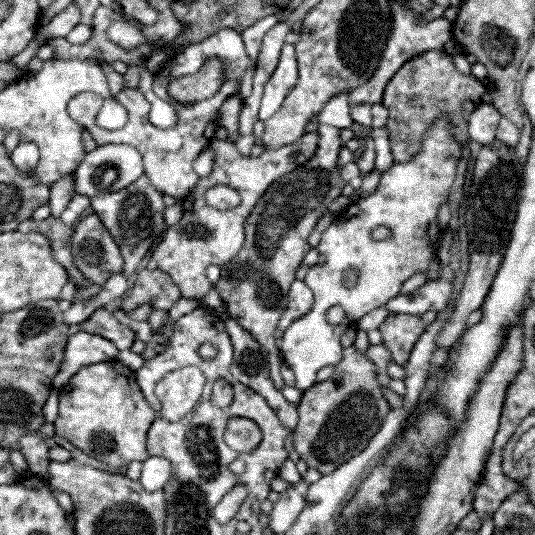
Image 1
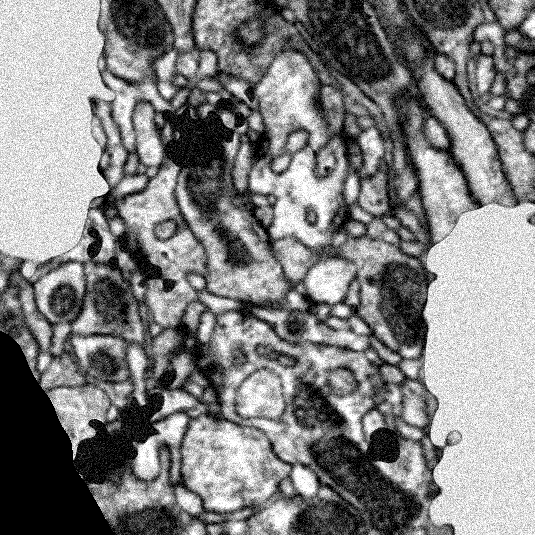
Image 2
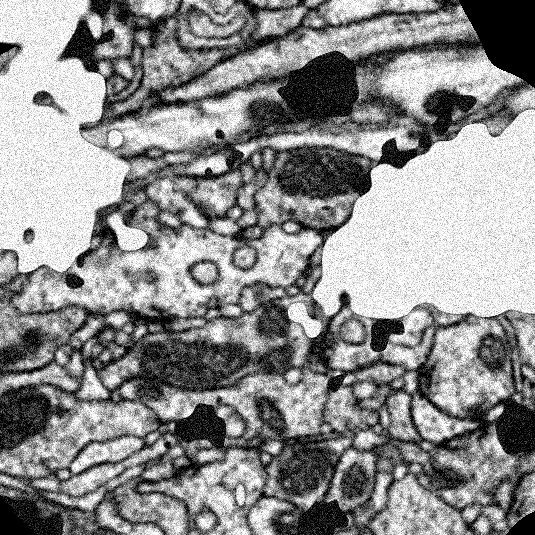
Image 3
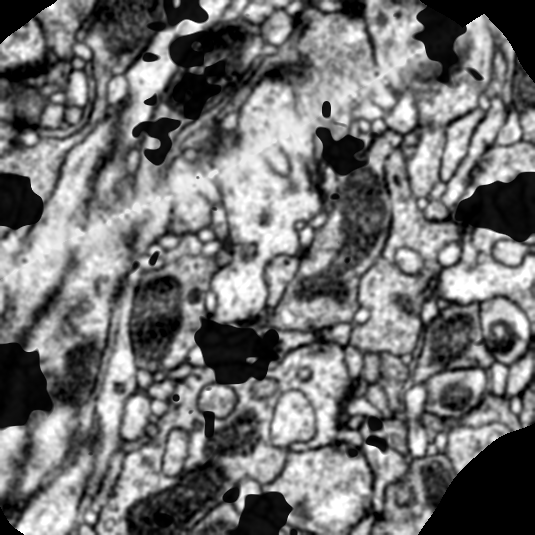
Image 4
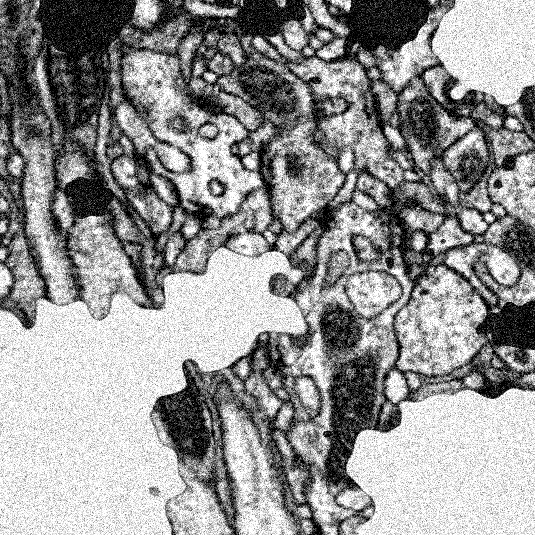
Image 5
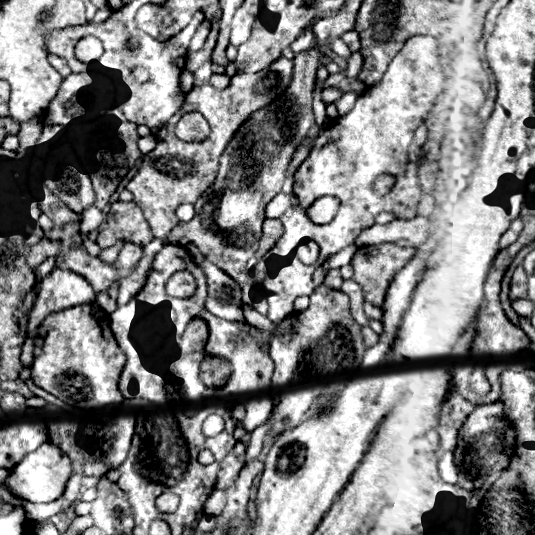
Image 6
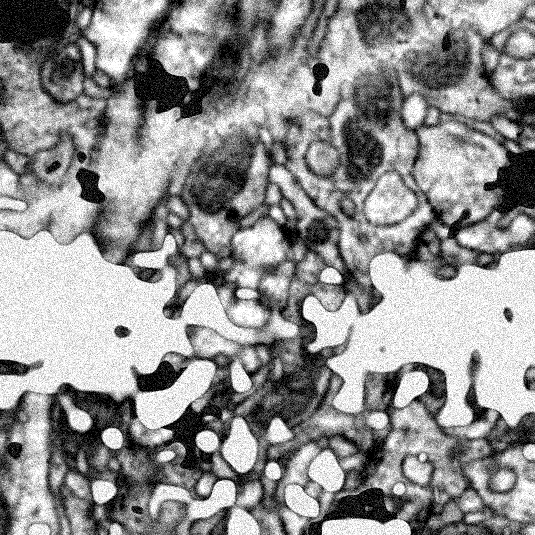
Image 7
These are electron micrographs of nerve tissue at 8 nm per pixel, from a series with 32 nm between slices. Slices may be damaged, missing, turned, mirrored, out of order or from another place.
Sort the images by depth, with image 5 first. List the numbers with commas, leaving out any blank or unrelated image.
5, 2, 7, 4, 1, 3, 6

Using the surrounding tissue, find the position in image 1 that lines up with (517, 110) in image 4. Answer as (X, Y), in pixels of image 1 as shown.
(266, 18)

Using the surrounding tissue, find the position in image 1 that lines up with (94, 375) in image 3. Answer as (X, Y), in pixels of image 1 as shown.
(344, 126)

